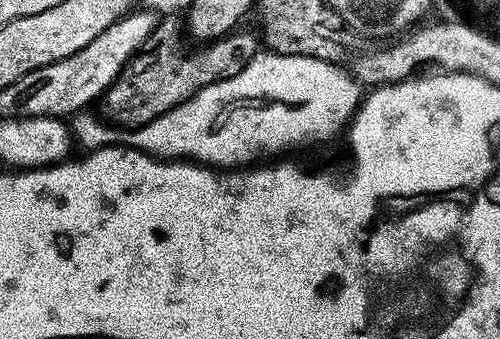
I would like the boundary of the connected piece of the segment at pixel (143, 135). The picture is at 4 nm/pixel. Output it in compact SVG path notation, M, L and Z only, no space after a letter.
M259 52L249 61L247 68L239 72L239 76L223 78L220 82L204 86L194 98L171 108L154 122L136 127L130 133L133 135L127 138L128 145L162 160L188 160L214 168L245 168L270 156L284 155L281 153L292 146L329 142L352 123L363 101L362 83L341 68L338 63L325 62L311 55Z

